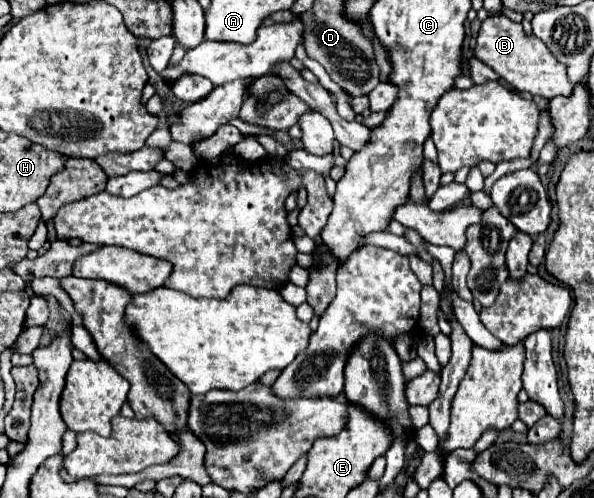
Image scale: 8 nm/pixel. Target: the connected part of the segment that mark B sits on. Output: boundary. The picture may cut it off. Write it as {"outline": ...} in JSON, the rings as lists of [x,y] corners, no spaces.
{"outline":[[[488,16],[484,20],[474,54],[478,60],[498,72],[502,80],[506,80],[520,92],[530,92],[532,96],[550,100],[554,96],[570,96],[574,90],[574,84],[566,76],[566,64],[558,62],[540,38],[536,38],[534,34],[526,34],[522,24],[512,22],[506,16]]]}

